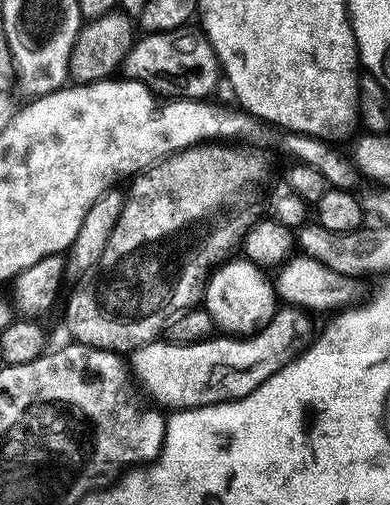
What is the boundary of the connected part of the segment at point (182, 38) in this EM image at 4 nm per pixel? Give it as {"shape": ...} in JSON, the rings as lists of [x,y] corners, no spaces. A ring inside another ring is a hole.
{"shape":[[[201,32],[146,33],[127,51],[120,69],[132,81],[140,81],[162,99],[206,99],[220,81],[218,56]]]}

